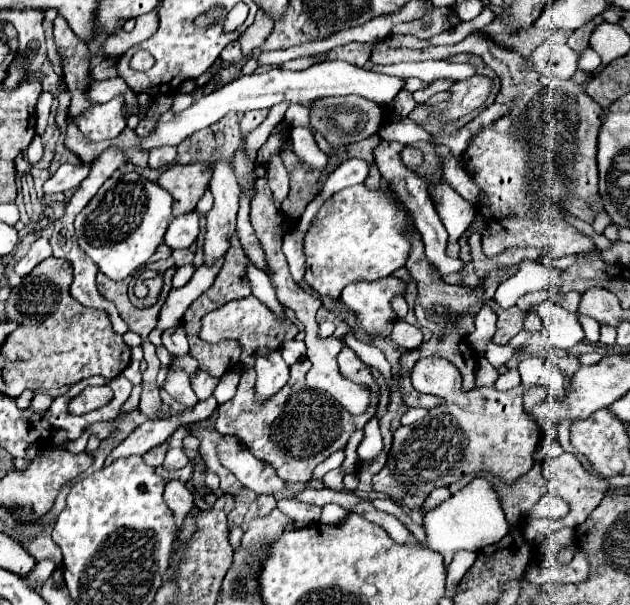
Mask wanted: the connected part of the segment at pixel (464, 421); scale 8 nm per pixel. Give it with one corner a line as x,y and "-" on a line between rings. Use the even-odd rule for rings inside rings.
441,357
419,359
411,371
411,385
419,393
429,393
429,395
439,397
441,403
433,407
421,421
407,425
407,427
399,427
393,433
393,445
391,445
387,463
373,477
373,491
387,493
391,499
399,499
407,507
419,509
433,489
449,487
467,475
493,473
495,477
501,477
507,483
515,483
519,477
523,477
533,467
533,451
537,443
541,441
541,429
525,415
523,399
521,399
523,389
525,389
523,385
513,387
509,391
497,391
493,385
473,387
471,391
463,391
459,369
451,361
441,359
-
397,475
425,475
425,483
411,485
411,487
405,487
405,485
399,487

